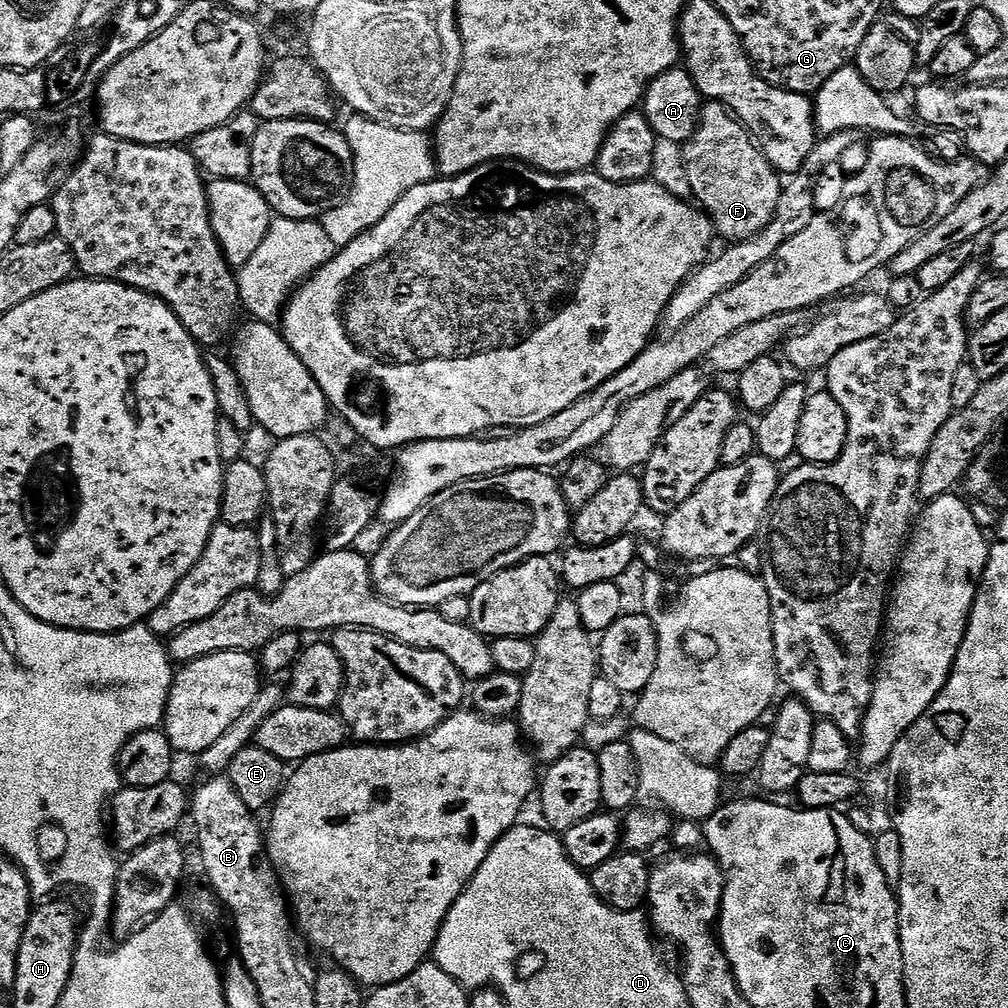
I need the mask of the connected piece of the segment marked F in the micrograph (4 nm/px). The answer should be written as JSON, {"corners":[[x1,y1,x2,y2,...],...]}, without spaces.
{"corners":[[705,103,700,109,700,125,682,149,692,196,712,219,719,239,721,236,724,242,746,240,766,229,778,209,782,180,743,122,726,105]]}

